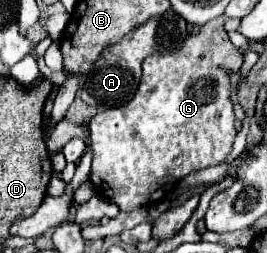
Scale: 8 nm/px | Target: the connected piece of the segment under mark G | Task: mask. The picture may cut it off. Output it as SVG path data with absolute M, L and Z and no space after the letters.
M216 17L200 27L196 35L188 35L184 45L168 55L156 53L142 63L142 81L128 105L96 113L90 123L93 160L90 181L100 197L110 199L120 211L154 205L164 199L176 183L196 169L212 167L232 149L236 137L234 111L228 97L230 75L236 73L244 61L238 49L230 43L224 29L226 17Z

